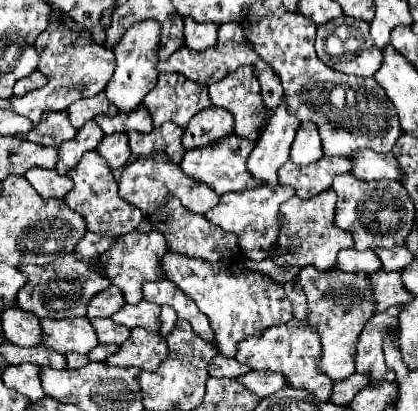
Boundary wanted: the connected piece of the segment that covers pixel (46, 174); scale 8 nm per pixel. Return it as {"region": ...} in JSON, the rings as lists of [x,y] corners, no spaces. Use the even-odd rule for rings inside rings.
{"region":[[[30,169],[26,175],[28,183],[44,197],[44,199],[50,199],[50,197],[58,197],[62,199],[72,187],[72,179],[68,175],[60,175],[58,171],[54,169]]]}

